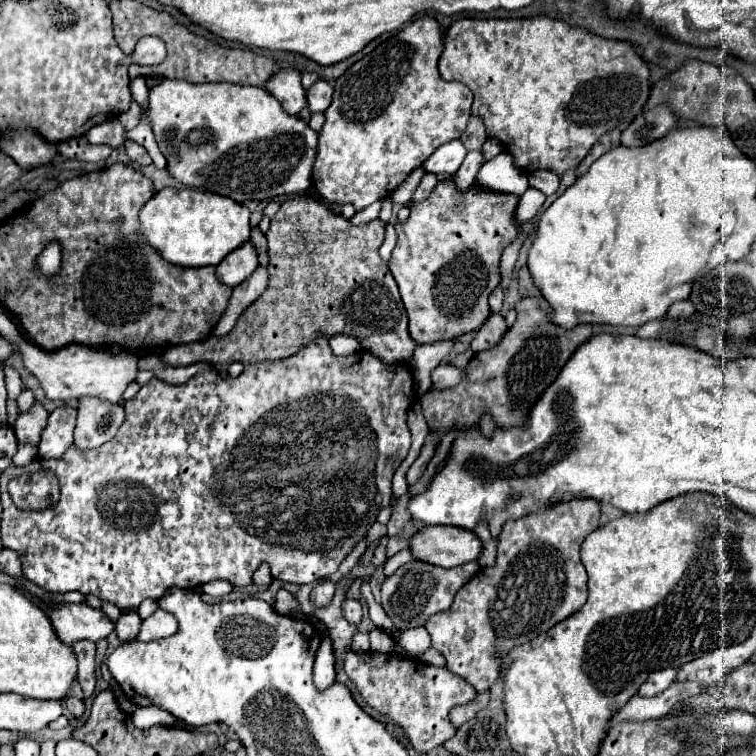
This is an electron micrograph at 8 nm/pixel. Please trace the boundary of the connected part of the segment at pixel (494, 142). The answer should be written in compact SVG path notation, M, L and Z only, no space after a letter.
M487 139L485 141L485 145L483 145L483 149L481 149L481 153L483 153L483 161L489 161L489 159L493 159L497 153L502 151L502 144L499 139Z

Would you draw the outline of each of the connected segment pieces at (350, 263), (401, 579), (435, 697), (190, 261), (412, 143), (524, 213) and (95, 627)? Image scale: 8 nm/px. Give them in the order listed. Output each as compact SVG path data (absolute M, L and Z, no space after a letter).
M295 195L283 201L279 211L271 217L271 227L267 233L269 285L265 295L261 295L253 305L249 305L243 311L241 315L243 331L231 331L225 337L211 335L191 345L171 347L163 353L161 359L175 367L193 365L199 361L211 363L213 367L241 361L247 367L259 361L287 359L295 355L303 345L309 345L317 335L327 335L327 337L351 335L359 339L363 349L367 349L371 355L387 363L401 363L409 359L417 345L407 333L407 313L399 297L397 283L387 263L379 257L379 247L383 243L383 237L385 237L385 223L381 219L375 219L365 225L351 225L351 221L347 221L343 215L333 213L325 203L313 197Z
M409 561L403 567L399 567L393 577L385 579L385 583L381 587L381 597L383 597L381 605L399 631L423 627L425 621L431 615L435 615L443 609L449 609L455 593L477 571L479 571L477 561L463 563L463 565L457 565L457 567L451 567L451 569L443 569L443 567L437 567L437 565L431 565L431 563L423 563L423 561Z
M349 651L345 657L345 673L373 709L387 715L407 733L411 745L417 751L431 751L451 739L457 731L449 721L451 707L469 703L477 695L477 691L467 685L467 681L455 677L445 667L439 669L423 665L419 659L407 659L391 653L381 655L369 651L359 655Z
M163 189L141 209L141 233L167 261L181 267L219 265L225 255L249 241L251 225L245 205L197 189Z
M425 15L425 17L419 17L415 19L413 23L409 23L407 27L403 27L397 35L389 37L387 41L383 41L373 53L369 53L367 57L363 57L361 61L353 63L337 81L335 81L335 91L333 91L333 101L331 101L331 107L327 107L325 111L325 123L319 131L319 145L317 145L317 159L315 159L315 165L313 165L313 187L315 191L319 193L321 199L327 199L327 203L337 203L337 205L345 205L345 203L351 203L355 207L355 211L361 211L365 209L367 205L375 203L375 201L381 201L381 199L387 199L391 197L391 193L407 179L407 175L417 169L419 165L423 165L425 159L431 157L431 153L447 143L447 141L453 141L453 139L459 139L463 135L463 129L467 125L467 119L469 119L469 111L471 111L471 103L473 103L473 93L461 85L461 83L449 83L445 79L441 79L439 71L437 71L437 61L441 57L441 51L443 51L443 33L439 31L439 25L433 17Z
M527 189L521 199L519 199L519 205L517 205L517 211L515 211L515 221L517 223L525 223L529 221L531 217L535 217L539 213L539 209L543 206L546 200L546 196L537 189Z
M43 601L45 607L49 607L49 617L51 625L57 633L57 637L73 645L75 641L99 641L105 639L113 631L111 619L99 611L89 607L87 603L53 603L53 601Z

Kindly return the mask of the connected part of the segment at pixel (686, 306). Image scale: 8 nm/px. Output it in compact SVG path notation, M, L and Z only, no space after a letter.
M683 299L683 301L673 303L673 305L669 307L669 311L667 311L669 317L689 317L689 315L693 315L693 313L695 313L695 307L691 305L689 299Z

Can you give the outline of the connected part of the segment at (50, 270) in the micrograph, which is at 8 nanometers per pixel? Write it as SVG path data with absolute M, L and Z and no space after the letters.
M49 243L37 259L37 269L45 275L53 275L59 271L59 267L61 267L61 247L57 243Z

